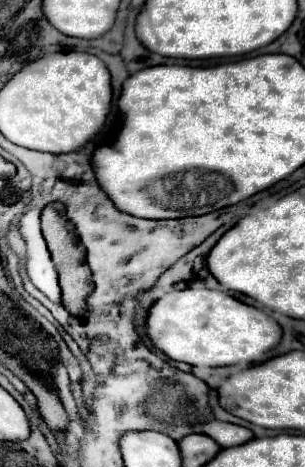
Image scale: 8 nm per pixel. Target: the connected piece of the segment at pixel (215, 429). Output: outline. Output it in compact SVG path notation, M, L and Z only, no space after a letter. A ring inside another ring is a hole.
M209 421L209 423L205 423L203 433L207 437L215 439L215 443L219 447L235 447L235 445L241 445L241 443L247 443L249 439L253 439L253 433L247 427L225 423L225 421Z

